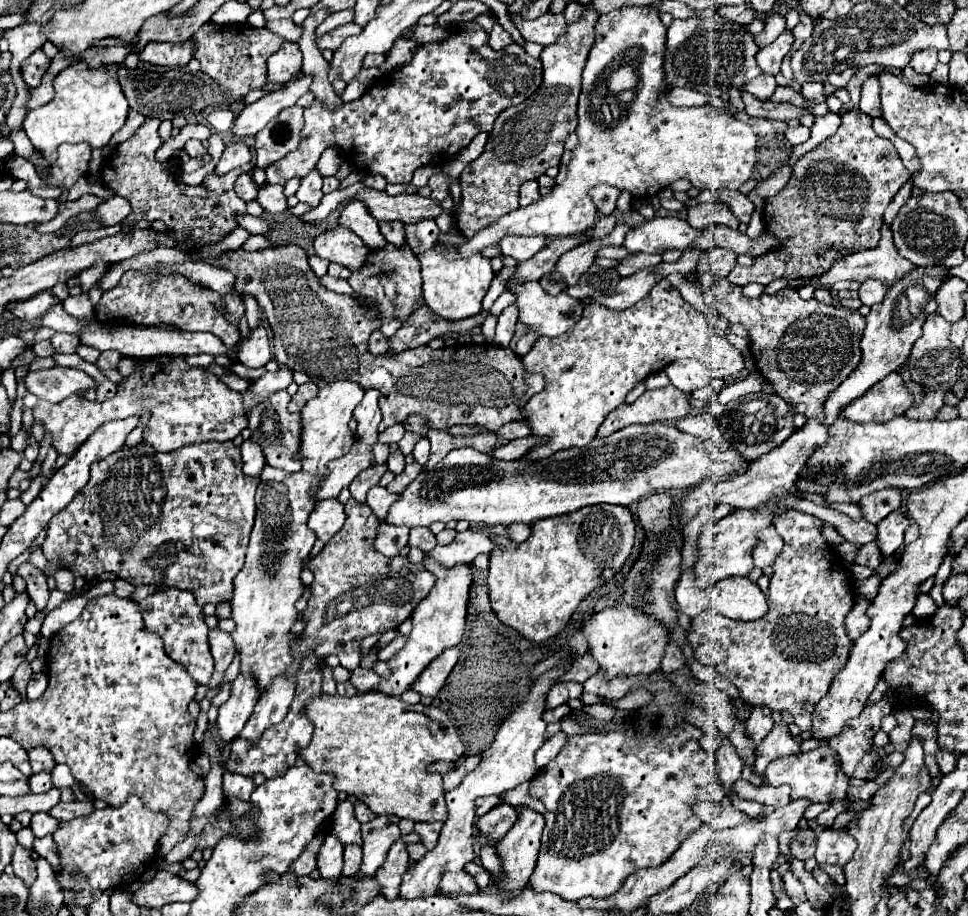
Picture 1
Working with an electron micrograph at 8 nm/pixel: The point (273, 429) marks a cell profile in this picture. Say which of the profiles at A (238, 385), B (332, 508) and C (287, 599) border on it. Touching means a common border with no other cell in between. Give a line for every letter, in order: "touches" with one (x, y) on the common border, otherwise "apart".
A: apart
B: apart
C: touches (300, 453)

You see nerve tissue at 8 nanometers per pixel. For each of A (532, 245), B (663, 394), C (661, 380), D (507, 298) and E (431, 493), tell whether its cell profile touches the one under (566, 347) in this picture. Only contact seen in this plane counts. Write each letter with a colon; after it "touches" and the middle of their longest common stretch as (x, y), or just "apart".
A: apart
B: touches (606, 417)
C: touches (653, 373)
D: apart
E: touches (559, 450)

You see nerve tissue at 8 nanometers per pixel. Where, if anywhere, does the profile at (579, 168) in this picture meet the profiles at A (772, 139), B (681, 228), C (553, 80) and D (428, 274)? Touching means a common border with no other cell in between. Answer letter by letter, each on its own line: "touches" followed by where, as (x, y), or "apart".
A: touches (756, 143)
B: apart
C: touches (581, 74)
D: touches (466, 256)

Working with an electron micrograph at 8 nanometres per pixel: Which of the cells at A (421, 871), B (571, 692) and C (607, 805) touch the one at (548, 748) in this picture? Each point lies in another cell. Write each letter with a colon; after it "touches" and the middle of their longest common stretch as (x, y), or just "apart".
A: touches (535, 753)
B: apart
C: touches (557, 753)

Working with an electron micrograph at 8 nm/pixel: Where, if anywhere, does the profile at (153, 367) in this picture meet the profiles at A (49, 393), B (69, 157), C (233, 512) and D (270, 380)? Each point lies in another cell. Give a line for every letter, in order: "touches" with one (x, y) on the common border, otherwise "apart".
A: touches (57, 402)
B: apart
C: touches (183, 446)
D: touches (242, 405)

